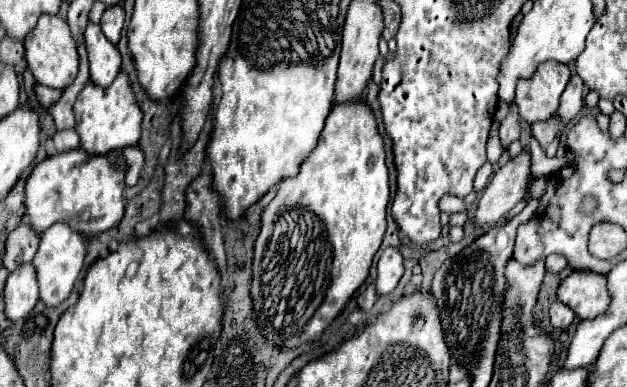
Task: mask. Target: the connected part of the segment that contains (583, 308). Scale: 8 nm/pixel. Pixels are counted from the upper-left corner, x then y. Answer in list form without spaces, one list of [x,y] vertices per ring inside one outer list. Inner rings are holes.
[[[574,270],[558,288],[558,300],[570,306],[582,320],[596,318],[610,306],[606,276],[590,270]]]

